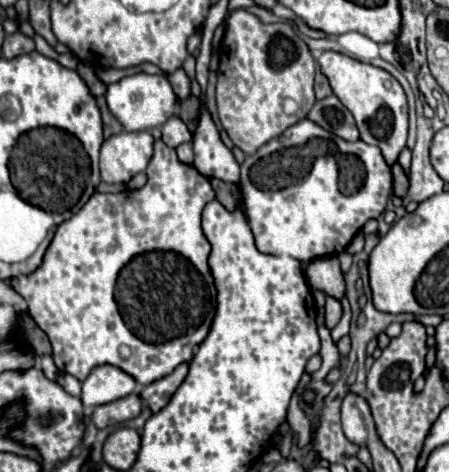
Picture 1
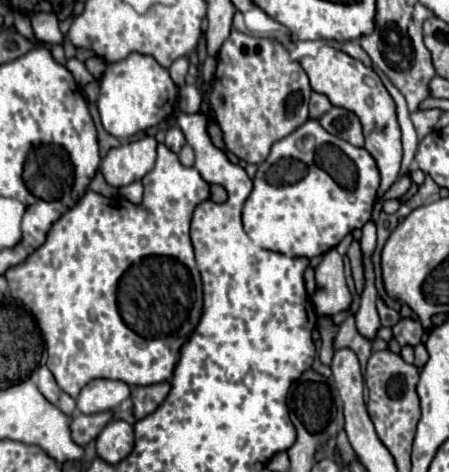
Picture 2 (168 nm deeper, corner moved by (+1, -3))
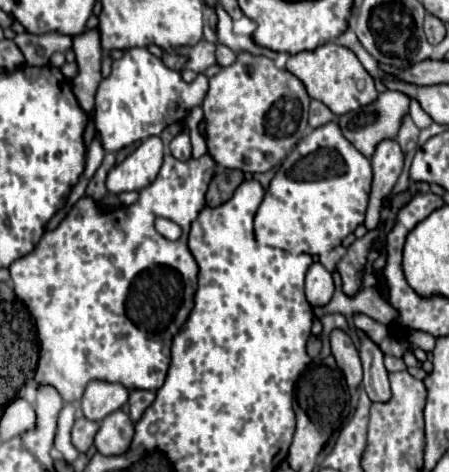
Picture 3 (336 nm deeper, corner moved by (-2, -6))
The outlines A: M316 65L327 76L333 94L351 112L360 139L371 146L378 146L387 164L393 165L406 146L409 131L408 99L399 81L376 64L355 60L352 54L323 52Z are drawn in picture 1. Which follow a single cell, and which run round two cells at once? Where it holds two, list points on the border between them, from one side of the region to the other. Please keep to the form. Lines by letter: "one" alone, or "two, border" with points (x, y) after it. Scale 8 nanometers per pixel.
A: one

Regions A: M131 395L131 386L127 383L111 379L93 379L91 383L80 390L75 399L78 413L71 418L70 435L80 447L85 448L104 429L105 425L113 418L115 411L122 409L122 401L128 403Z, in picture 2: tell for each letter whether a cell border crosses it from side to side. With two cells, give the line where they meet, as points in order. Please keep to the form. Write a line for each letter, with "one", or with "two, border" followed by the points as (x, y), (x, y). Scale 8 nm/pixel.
A: two, border (78, 412), (91, 414), (93, 412), (110, 410), (113, 413)

